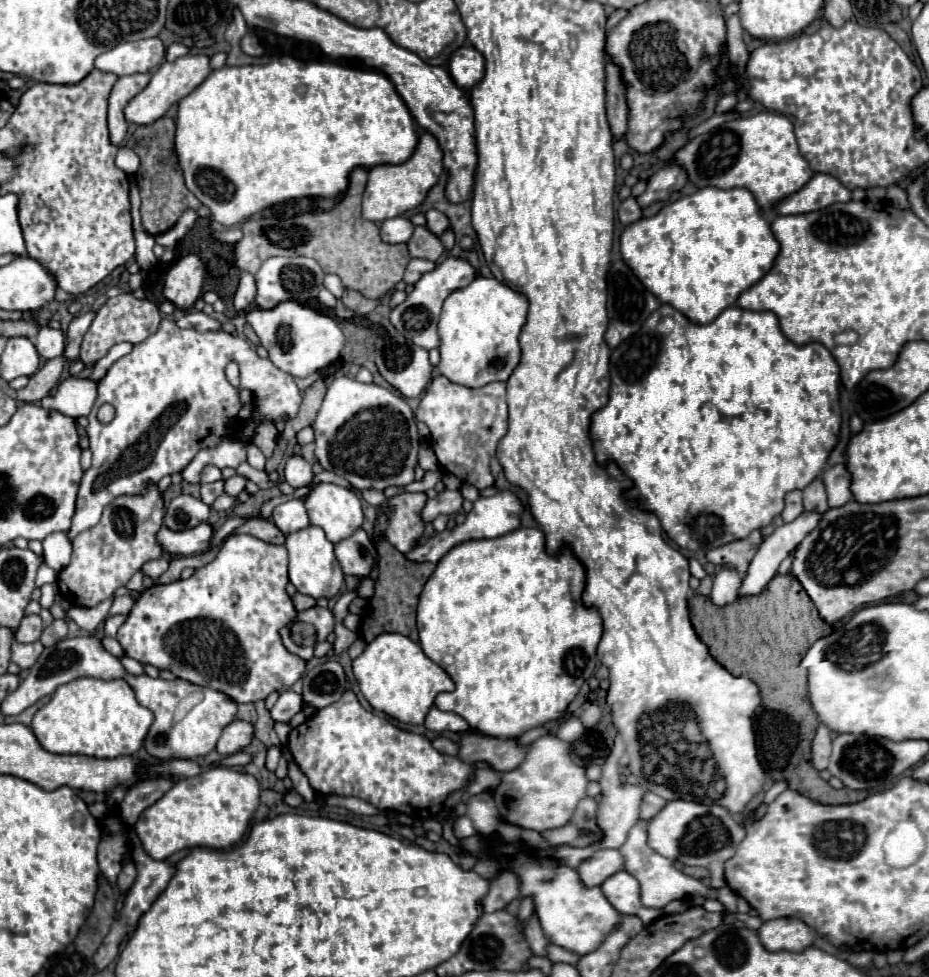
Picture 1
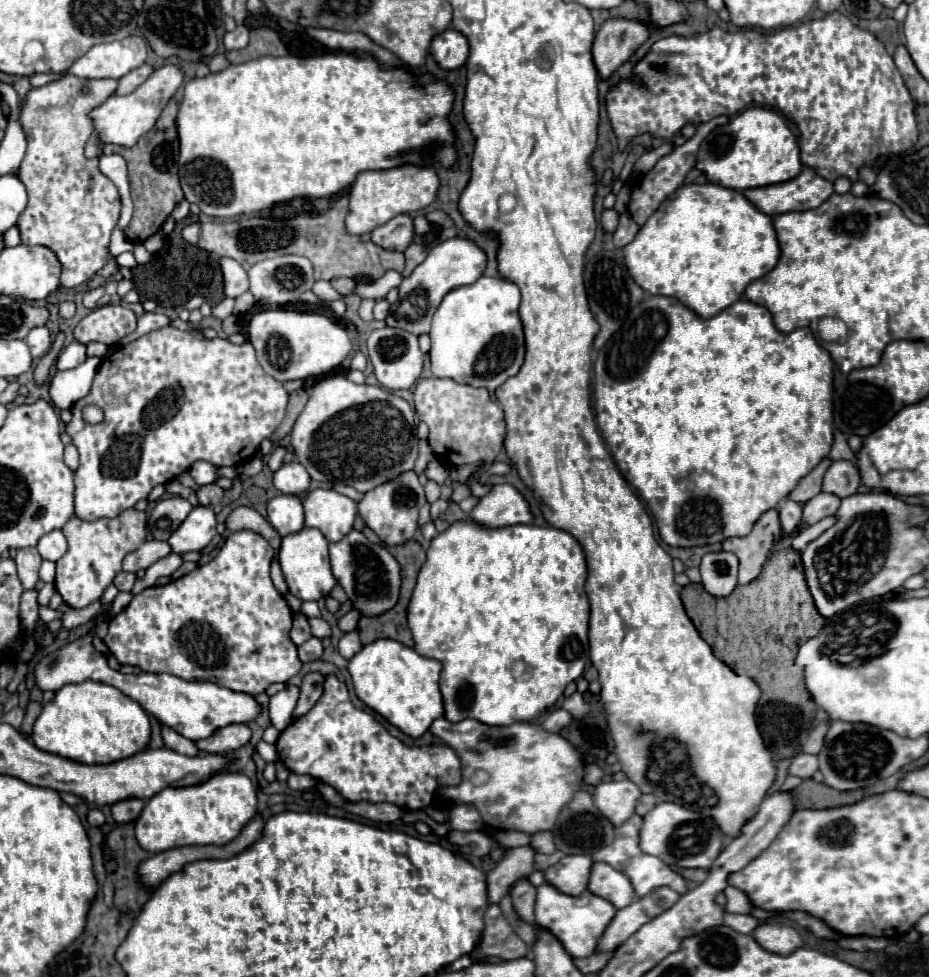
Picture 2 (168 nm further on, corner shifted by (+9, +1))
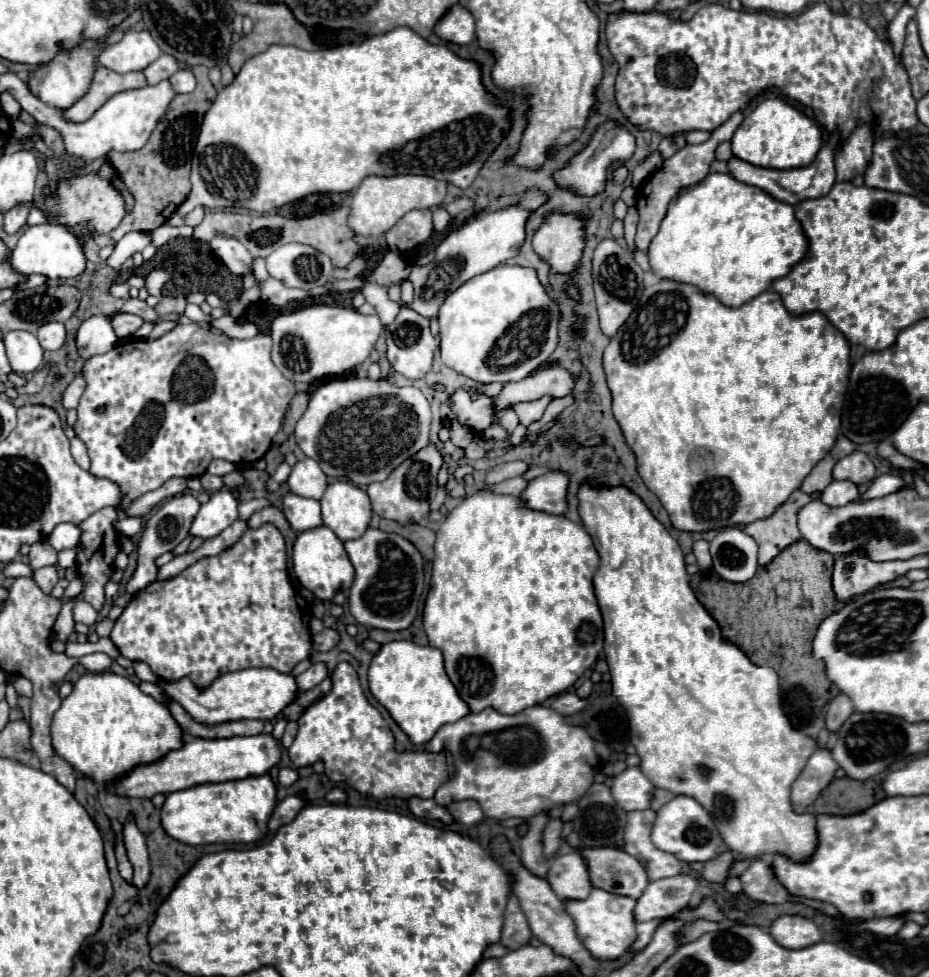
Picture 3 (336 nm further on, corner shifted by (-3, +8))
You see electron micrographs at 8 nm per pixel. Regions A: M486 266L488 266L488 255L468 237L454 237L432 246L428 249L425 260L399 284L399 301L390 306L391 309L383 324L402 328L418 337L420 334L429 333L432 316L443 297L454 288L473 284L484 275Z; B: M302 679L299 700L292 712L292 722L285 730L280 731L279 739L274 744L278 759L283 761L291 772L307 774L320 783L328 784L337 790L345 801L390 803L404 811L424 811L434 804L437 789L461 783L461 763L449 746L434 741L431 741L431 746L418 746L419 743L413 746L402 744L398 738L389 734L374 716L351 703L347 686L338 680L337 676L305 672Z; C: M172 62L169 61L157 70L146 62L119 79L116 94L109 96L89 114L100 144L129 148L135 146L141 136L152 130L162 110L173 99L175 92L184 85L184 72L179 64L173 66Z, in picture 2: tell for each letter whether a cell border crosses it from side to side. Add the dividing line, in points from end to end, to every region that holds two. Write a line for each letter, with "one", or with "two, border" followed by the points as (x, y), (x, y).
A: one
B: two, border (325, 676), (318, 699), (302, 715), (292, 719)
C: two, border (155, 70), (129, 93), (116, 94)

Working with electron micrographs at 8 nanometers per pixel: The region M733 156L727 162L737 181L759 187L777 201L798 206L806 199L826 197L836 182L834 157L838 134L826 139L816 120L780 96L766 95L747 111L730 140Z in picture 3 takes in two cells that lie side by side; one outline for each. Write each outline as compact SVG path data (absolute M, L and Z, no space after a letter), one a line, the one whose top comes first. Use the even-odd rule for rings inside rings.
M766 95L747 111L741 126L731 138L733 156L764 169L795 169L808 167L826 139L816 120L807 117L796 106L780 96Z
M832 134L832 136L825 139L823 146L818 151L814 161L808 165L808 167L801 167L795 169L764 169L763 167L755 167L737 157L732 156L727 162L727 167L731 175L737 181L746 183L746 185L752 185L753 187L759 187L762 191L765 191L768 195L771 195L777 201L788 203L791 206L798 206L802 201L806 199L818 199L818 197L826 197L827 193L831 191L833 185L836 182L836 168L834 168L834 157L836 143L838 143L838 134Z

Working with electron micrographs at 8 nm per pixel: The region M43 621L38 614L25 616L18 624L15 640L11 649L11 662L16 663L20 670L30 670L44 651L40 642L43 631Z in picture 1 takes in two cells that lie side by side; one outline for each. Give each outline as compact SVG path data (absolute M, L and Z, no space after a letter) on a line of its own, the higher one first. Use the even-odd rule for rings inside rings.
M38 614L25 616L18 624L15 641L23 644L39 641L44 628L42 622Z
M14 640L11 649L11 662L16 663L20 670L30 670L30 667L35 665L44 648L45 646L40 640L28 644L18 643Z

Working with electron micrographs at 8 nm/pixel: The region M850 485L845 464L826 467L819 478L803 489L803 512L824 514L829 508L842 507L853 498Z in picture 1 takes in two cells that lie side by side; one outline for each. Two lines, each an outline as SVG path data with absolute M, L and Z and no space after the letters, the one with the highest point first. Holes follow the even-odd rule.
M845 464L826 467L820 478L825 485L829 508L842 507L842 504L853 498L850 491L851 478Z
M819 477L803 489L803 512L824 514L827 509L829 506L825 485Z

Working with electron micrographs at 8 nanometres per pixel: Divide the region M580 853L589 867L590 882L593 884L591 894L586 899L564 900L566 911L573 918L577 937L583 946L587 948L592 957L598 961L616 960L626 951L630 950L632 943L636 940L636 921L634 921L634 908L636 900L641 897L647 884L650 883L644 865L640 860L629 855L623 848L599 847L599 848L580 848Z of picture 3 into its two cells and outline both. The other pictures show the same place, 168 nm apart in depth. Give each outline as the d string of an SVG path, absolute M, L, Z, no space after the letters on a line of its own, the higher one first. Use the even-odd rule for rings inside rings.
M580 848L593 888L639 899L650 883L644 865L623 848Z
M594 888L586 899L567 899L564 900L564 905L573 918L577 937L598 961L618 959L630 950L636 940L636 921L634 921L636 899Z

